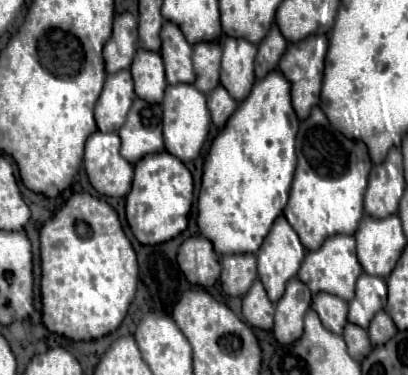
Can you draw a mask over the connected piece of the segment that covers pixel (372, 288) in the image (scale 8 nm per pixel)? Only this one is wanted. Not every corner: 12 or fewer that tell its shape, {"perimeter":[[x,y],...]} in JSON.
{"perimeter":[[362,273],[348,321],[368,329],[387,301],[387,285]]}

